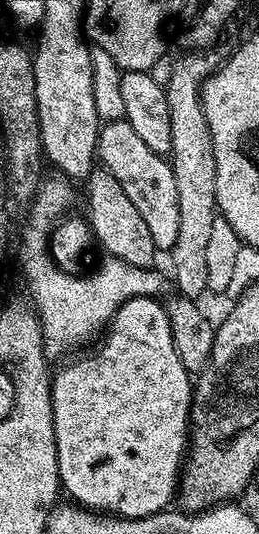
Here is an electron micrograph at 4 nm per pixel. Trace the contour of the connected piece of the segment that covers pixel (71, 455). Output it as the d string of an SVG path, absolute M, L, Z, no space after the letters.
M134 296L125 301L115 312L105 335L98 341L99 353L96 356L79 356L68 364L54 369L51 378L51 405L53 406L53 430L57 446L57 462L59 463L59 482L64 493L67 492L72 501L80 508L89 508L112 516L148 516L154 512L162 512L167 504L176 499L179 487L179 473L183 467L187 445L189 443L189 425L191 423L191 393L193 391L192 373L181 366L177 358L177 346L173 338L171 323L167 317L167 309L156 297Z

